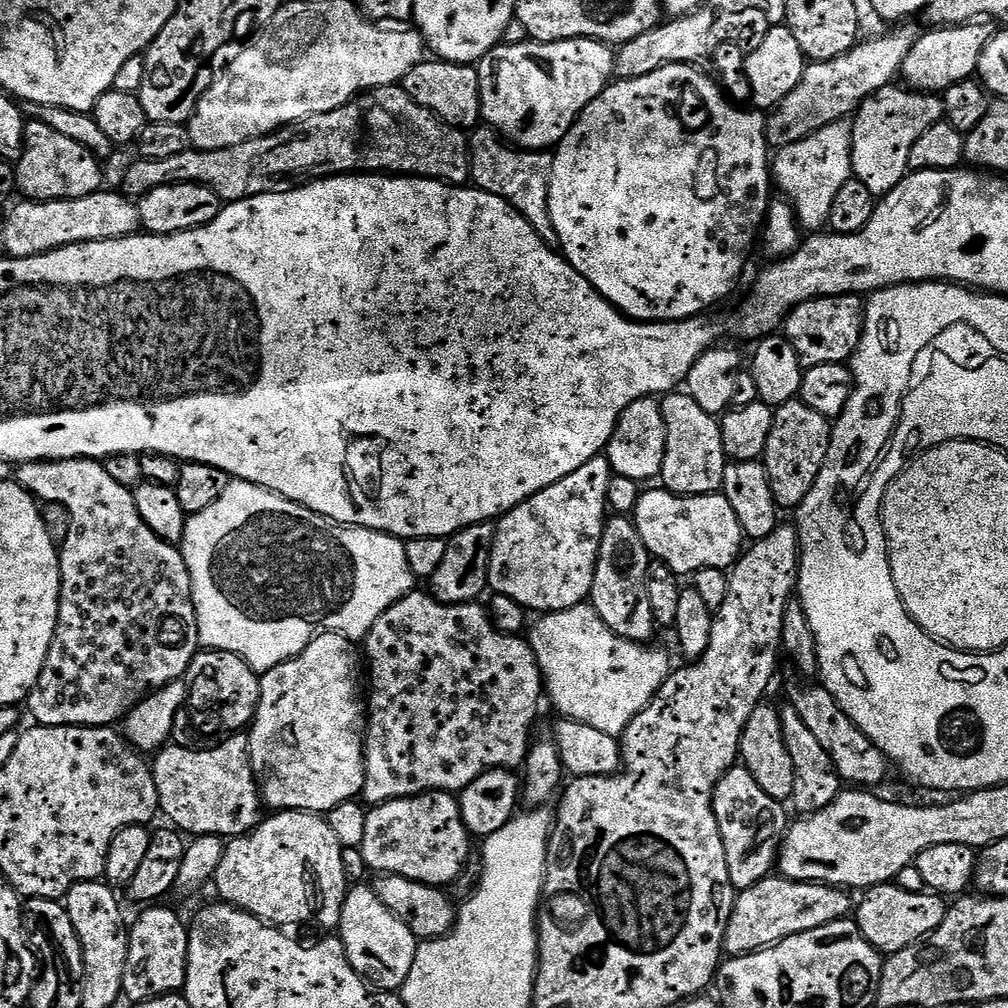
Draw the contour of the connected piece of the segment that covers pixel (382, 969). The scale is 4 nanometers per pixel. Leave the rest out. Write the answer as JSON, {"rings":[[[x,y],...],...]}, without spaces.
{"rings":[[[360,882],[349,887],[340,911],[338,938],[344,943],[350,966],[354,966],[358,975],[364,977],[373,989],[403,989],[410,966],[414,966],[417,938],[393,912],[382,906],[375,887],[368,885],[367,888],[366,885]]]}

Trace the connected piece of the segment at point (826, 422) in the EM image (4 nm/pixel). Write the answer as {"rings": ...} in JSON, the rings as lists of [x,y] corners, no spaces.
{"rings":[[[797,398],[775,409],[762,463],[768,471],[772,493],[781,509],[799,509],[826,462],[831,441],[832,424],[829,417],[818,414],[818,410],[810,410],[803,400]]]}

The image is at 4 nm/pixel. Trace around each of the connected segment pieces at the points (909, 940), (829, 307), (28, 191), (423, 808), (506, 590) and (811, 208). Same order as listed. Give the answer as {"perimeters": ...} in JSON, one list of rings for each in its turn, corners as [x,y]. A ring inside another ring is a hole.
{"perimeters":[[[[895,882],[876,884],[861,896],[864,897],[858,900],[854,908],[856,925],[866,942],[870,942],[870,946],[874,946],[881,954],[906,950],[906,946],[920,943],[925,936],[942,926],[942,918],[946,918],[949,910],[945,897],[931,890],[906,890]]],[[[859,295],[816,296],[802,302],[784,317],[783,335],[794,346],[800,367],[807,370],[814,366],[842,364],[851,361],[864,333],[865,301]]],[[[32,120],[24,130],[24,149],[15,161],[16,187],[33,200],[69,200],[101,191],[101,161],[74,138],[50,130],[41,120]]],[[[423,792],[420,796],[407,796],[401,800],[388,800],[367,809],[366,838],[360,843],[365,869],[376,874],[401,876],[414,882],[448,886],[468,860],[470,834],[462,822],[459,799],[450,792]]],[[[601,454],[499,517],[489,554],[487,587],[497,596],[514,598],[514,602],[536,614],[561,612],[585,603],[592,594],[598,550],[609,511],[606,486],[613,475],[607,455]]],[[[839,120],[830,126],[822,126],[810,138],[802,138],[802,142],[794,142],[794,146],[786,146],[775,153],[770,164],[770,172],[774,184],[781,188],[783,199],[791,204],[796,212],[796,222],[805,233],[815,234],[825,227],[830,218],[830,206],[834,197],[846,182],[853,179],[852,175],[852,125],[848,120]]]]}

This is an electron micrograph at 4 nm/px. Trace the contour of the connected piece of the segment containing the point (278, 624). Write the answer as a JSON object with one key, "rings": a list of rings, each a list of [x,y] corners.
{"rings":[[[233,479],[226,486],[226,490],[222,490],[222,498],[218,498],[218,502],[206,506],[206,510],[194,512],[188,516],[184,531],[182,551],[186,566],[190,570],[200,643],[208,650],[238,654],[257,674],[263,674],[269,672],[274,666],[302,654],[302,650],[306,648],[318,630],[341,632],[348,640],[363,641],[370,626],[374,626],[374,622],[378,622],[378,618],[382,618],[382,614],[386,614],[386,610],[390,610],[394,602],[398,602],[417,587],[418,577],[410,570],[410,562],[406,562],[404,545],[405,541],[398,536],[375,532],[369,528],[356,528],[353,524],[339,524],[298,502],[290,502],[290,498],[266,490],[262,486]]]}

